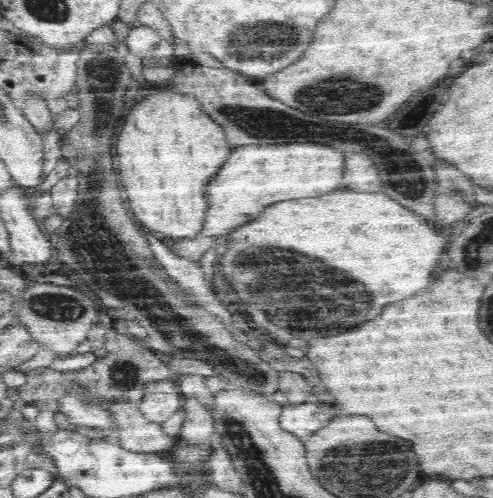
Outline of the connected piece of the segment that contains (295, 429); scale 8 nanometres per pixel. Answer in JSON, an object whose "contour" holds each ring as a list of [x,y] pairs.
{"contour":[[[299,403],[283,405],[279,424],[283,430],[294,434],[301,442],[307,442],[313,432],[327,426],[327,422],[335,418],[335,410],[325,403]]]}

